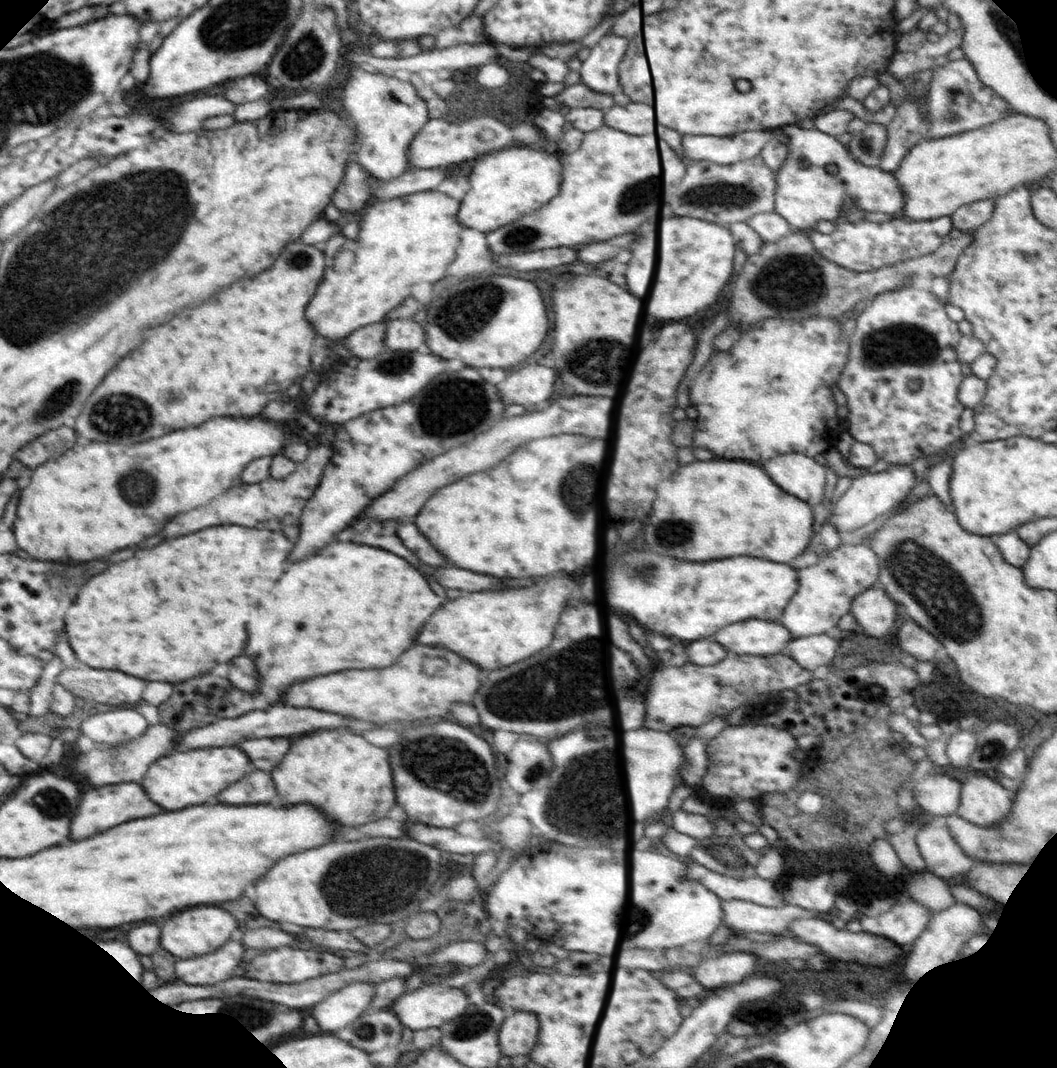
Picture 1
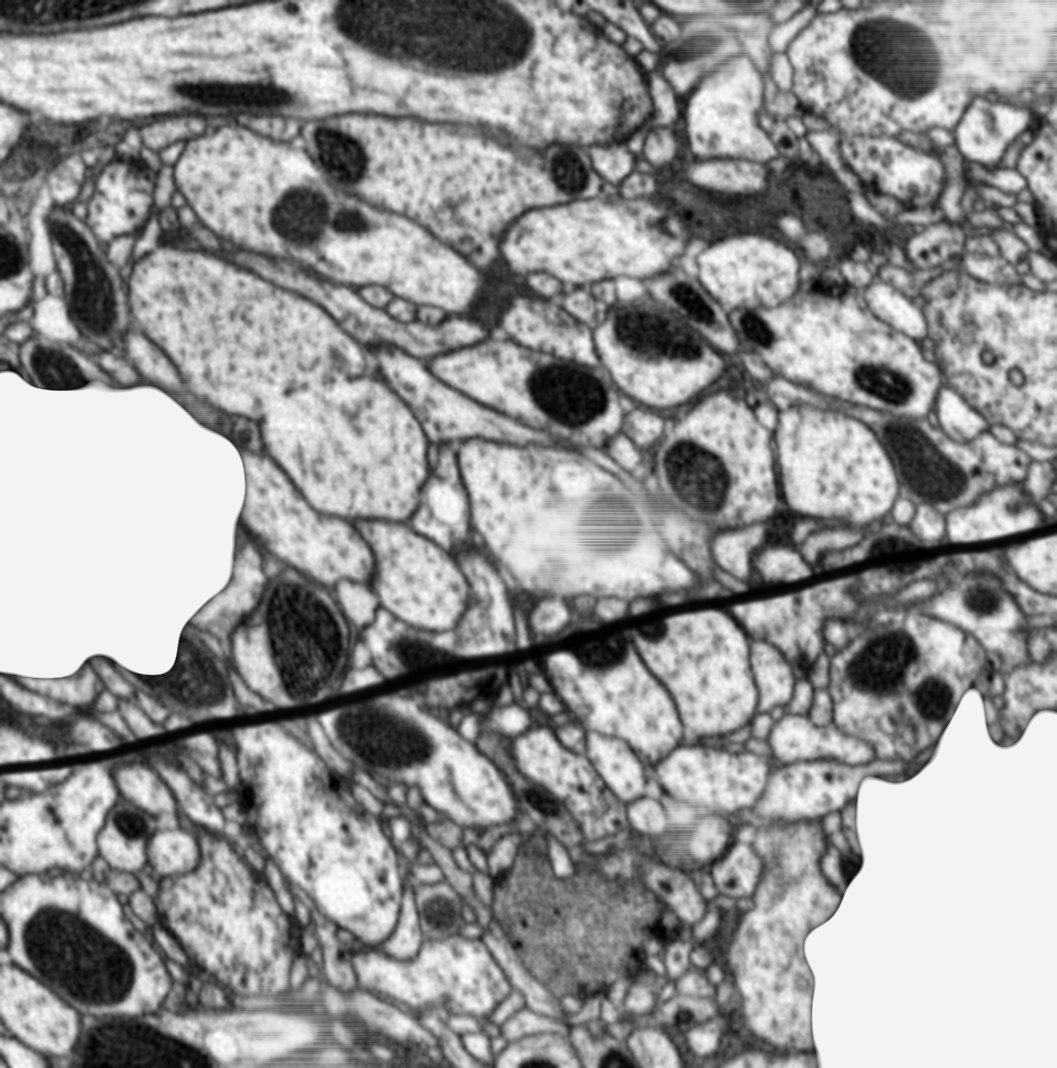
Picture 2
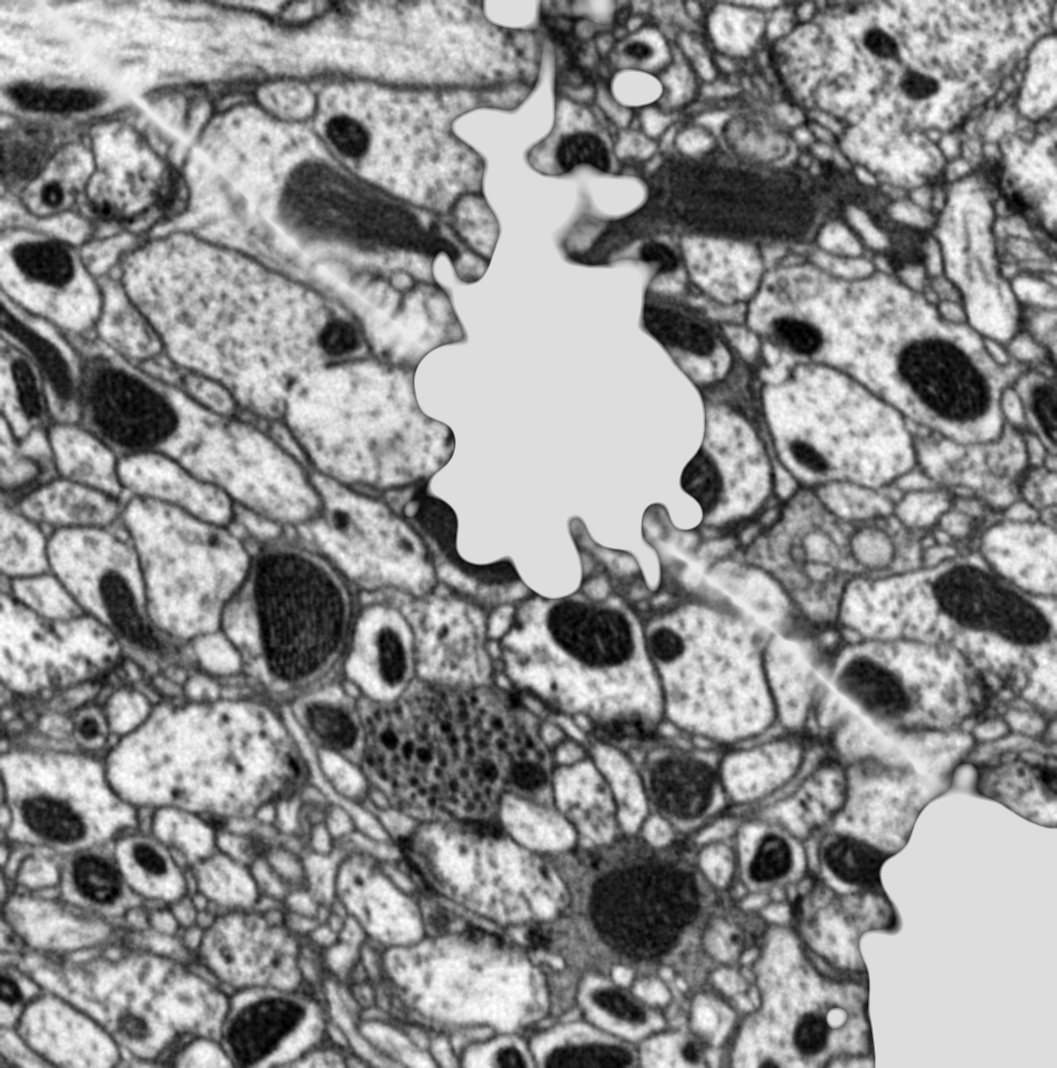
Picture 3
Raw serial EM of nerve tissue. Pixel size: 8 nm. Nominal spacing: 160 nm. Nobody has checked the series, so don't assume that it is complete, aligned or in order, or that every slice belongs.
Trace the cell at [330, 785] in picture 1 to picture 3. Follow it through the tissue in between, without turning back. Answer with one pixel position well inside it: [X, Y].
[192, 569]

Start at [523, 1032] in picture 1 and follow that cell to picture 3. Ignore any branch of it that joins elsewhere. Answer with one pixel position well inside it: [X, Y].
[224, 881]

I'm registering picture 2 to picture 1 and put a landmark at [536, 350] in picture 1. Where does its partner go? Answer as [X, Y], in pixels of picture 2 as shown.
[660, 412]

